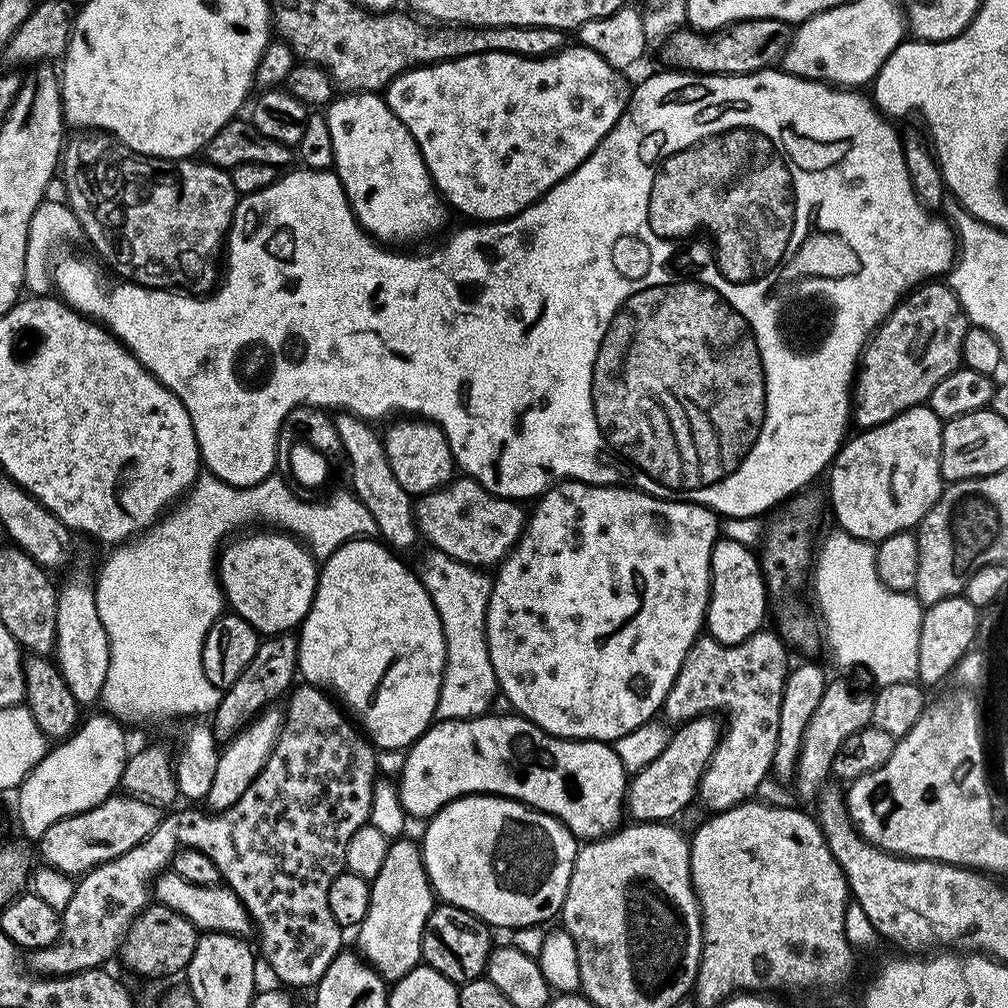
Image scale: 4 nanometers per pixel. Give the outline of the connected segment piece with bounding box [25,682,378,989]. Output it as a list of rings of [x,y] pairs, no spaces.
[[[301,683],[299,686],[291,689],[290,695],[287,697],[288,708],[283,709],[284,724],[280,727],[280,737],[276,739],[270,758],[266,758],[266,762],[262,766],[262,770],[258,774],[258,778],[254,778],[254,782],[250,782],[250,790],[246,790],[239,798],[238,802],[230,806],[224,811],[217,811],[213,814],[211,811],[205,810],[200,806],[184,806],[181,812],[172,812],[161,819],[160,825],[151,832],[147,838],[138,846],[134,846],[134,850],[126,850],[126,854],[122,854],[118,858],[108,860],[106,863],[100,864],[91,871],[85,873],[76,883],[77,886],[73,890],[65,908],[61,911],[60,934],[58,940],[51,948],[31,949],[25,957],[25,967],[36,975],[43,976],[59,976],[68,975],[70,973],[80,972],[83,969],[92,969],[101,967],[111,955],[112,957],[119,953],[120,943],[124,940],[124,936],[128,932],[128,927],[136,920],[136,915],[143,912],[150,903],[150,885],[155,881],[161,872],[165,871],[172,863],[172,856],[181,848],[193,848],[201,851],[214,862],[214,866],[220,871],[220,879],[227,887],[234,890],[234,894],[238,894],[238,898],[242,902],[242,906],[246,906],[246,910],[252,916],[255,935],[260,935],[260,948],[258,944],[258,952],[266,963],[272,967],[272,972],[284,984],[289,984],[292,988],[308,988],[311,989],[320,981],[322,974],[326,974],[326,966],[330,966],[330,962],[334,962],[334,958],[342,950],[340,944],[340,935],[342,929],[338,922],[334,922],[334,914],[330,914],[330,885],[334,883],[334,878],[338,878],[340,872],[345,871],[344,859],[346,858],[346,846],[350,844],[350,838],[354,838],[354,834],[363,824],[369,823],[371,818],[371,796],[374,794],[374,786],[378,779],[378,769],[376,765],[377,749],[370,743],[367,735],[333,701],[330,699],[329,693],[307,683]]]

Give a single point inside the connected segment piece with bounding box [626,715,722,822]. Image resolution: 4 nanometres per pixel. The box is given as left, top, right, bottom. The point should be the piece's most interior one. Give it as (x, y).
(657, 793)

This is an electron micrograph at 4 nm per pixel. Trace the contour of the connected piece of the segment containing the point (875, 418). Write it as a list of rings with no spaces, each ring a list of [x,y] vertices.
[[[925,282],[913,288],[864,345],[852,393],[851,419],[855,427],[877,428],[907,408],[921,407],[934,386],[961,367],[963,338],[969,327],[962,306],[947,283]]]

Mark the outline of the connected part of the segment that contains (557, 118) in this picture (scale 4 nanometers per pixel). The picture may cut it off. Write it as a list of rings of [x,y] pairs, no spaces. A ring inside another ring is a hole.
[[[565,46],[554,56],[544,56],[540,60],[515,56],[509,52],[483,52],[477,56],[460,56],[457,60],[444,60],[440,64],[422,64],[419,68],[410,68],[401,76],[395,76],[386,89],[386,99],[390,110],[410,130],[418,150],[428,167],[432,185],[440,193],[445,205],[449,209],[457,208],[472,222],[495,222],[497,220],[510,220],[522,210],[526,210],[532,203],[544,196],[558,182],[576,169],[581,162],[602,142],[602,138],[620,120],[624,106],[630,99],[629,89],[624,89],[624,80],[617,69],[609,64],[594,50],[583,46]]]

